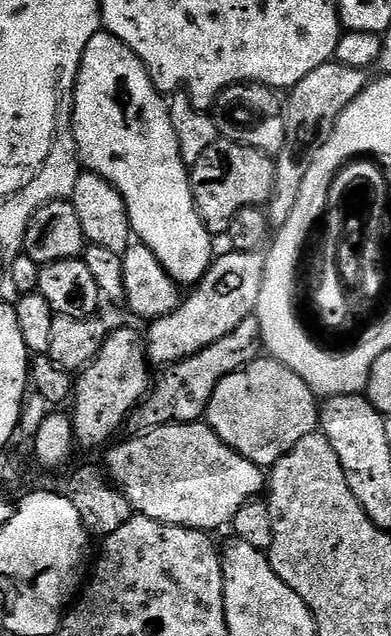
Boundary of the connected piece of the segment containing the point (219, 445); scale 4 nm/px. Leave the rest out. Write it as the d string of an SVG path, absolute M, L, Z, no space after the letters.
M191 421L185 425L160 425L157 429L147 430L143 435L132 436L136 437L121 445L113 444L107 450L106 473L111 484L119 489L139 516L167 525L213 531L223 525L224 528L231 526L234 515L238 515L241 507L247 501L257 500L265 492L265 470L230 448L207 423Z

